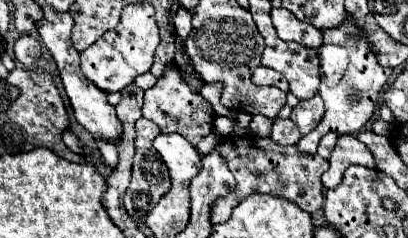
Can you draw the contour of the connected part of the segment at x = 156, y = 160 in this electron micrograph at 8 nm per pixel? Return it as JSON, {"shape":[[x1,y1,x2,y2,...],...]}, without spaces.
{"shape":[[141,117,135,129,135,195,131,195,135,199,125,199,125,209,131,217,145,217,171,189,171,177,163,159,151,145,161,133,159,127]]}

